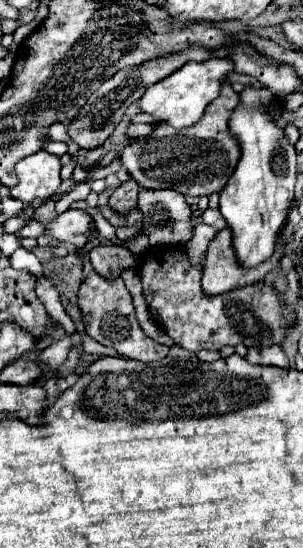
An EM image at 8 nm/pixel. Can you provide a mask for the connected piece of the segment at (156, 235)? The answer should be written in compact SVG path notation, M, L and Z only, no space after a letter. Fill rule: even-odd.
M146 190L138 194L138 208L144 214L144 234L152 246L182 246L194 234L192 210L184 194L174 190Z

